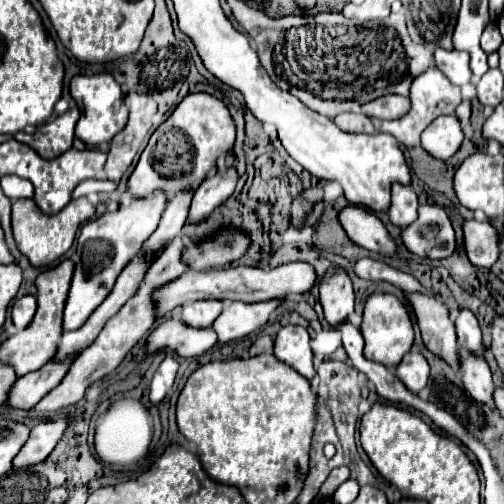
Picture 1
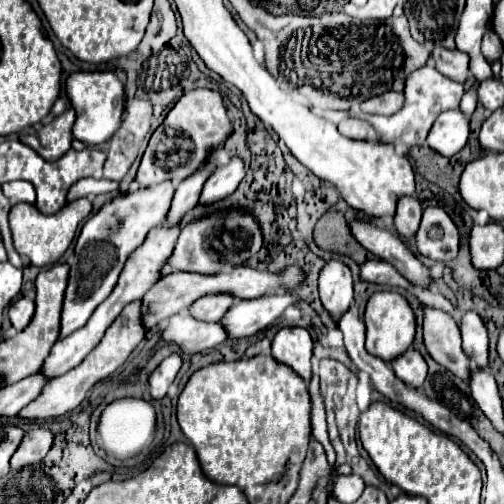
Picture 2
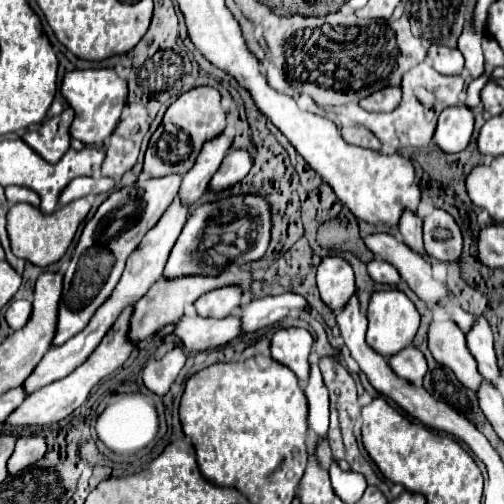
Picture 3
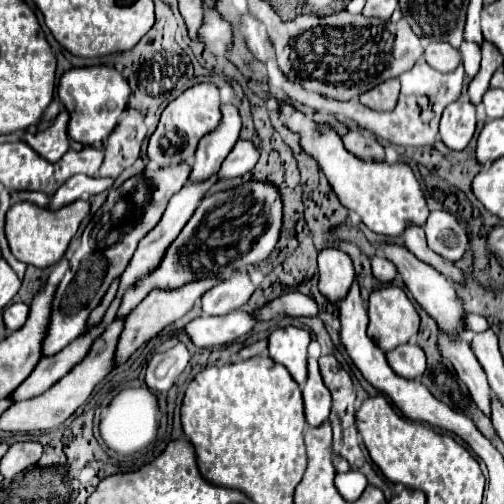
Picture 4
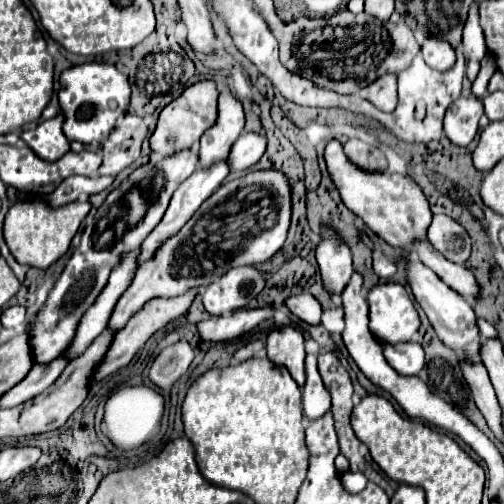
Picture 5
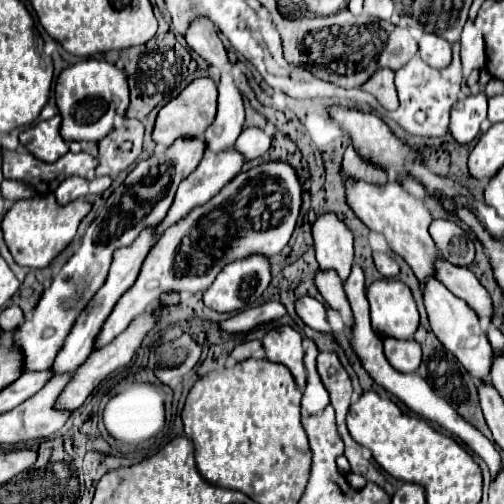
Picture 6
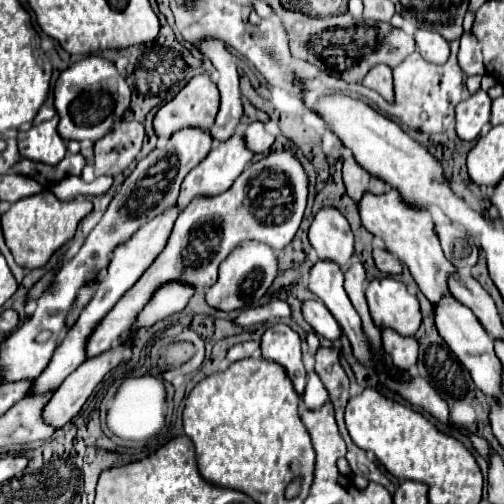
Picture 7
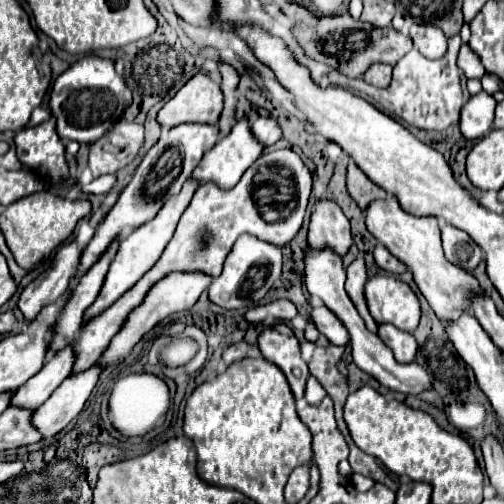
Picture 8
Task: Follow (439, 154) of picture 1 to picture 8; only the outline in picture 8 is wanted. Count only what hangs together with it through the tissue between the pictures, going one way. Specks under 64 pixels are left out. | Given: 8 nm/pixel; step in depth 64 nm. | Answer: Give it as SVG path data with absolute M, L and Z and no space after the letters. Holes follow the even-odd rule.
M478 92L462 106L460 132L466 140L478 140L492 128L494 106L496 106L496 100L486 92Z

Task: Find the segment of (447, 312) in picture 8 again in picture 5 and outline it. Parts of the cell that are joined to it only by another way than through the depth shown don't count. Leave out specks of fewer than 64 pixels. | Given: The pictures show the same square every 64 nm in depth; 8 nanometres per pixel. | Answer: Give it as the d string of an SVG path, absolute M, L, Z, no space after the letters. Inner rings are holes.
M330 140L324 148L324 162L334 186L340 192L342 202L352 210L356 216L364 220L364 224L386 240L390 246L410 248L416 238L426 236L426 228L432 220L432 212L428 206L426 196L422 194L420 186L408 174L390 174L390 172L370 172L362 170L350 162L344 154L342 144L338 140Z

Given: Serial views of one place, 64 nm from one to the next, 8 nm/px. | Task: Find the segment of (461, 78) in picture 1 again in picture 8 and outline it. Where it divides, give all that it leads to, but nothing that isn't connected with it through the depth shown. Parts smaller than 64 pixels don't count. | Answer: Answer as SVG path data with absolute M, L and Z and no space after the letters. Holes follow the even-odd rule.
M420 24L410 28L410 36L414 46L430 60L438 60L446 54L448 44L446 44L446 36L438 30L438 28L424 28Z

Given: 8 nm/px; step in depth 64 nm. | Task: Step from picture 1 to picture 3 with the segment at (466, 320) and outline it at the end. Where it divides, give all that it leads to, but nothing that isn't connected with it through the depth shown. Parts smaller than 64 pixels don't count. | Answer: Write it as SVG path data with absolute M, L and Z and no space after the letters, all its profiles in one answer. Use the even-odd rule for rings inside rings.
M476 316L474 326L466 332L466 346L470 354L476 358L478 372L488 382L494 384L498 378L498 364L496 364L494 344L492 344L492 330L484 316Z

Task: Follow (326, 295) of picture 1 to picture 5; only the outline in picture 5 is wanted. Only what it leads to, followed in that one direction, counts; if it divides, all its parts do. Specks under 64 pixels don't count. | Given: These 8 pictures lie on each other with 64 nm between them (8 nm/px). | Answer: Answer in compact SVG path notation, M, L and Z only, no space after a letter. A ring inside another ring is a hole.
M322 228L322 240L316 248L316 260L320 264L322 284L330 296L342 294L346 284L350 282L352 270L352 254L346 244L338 238L338 234L330 228Z

